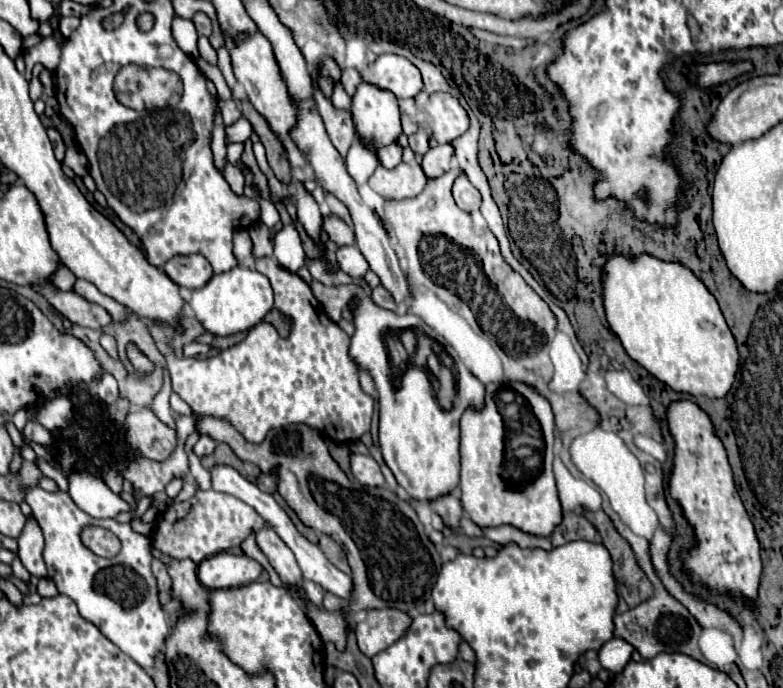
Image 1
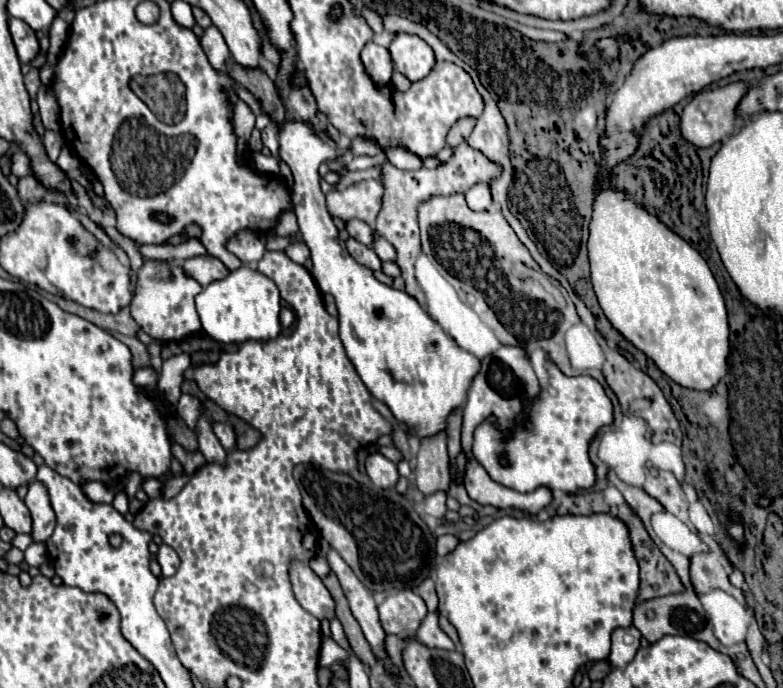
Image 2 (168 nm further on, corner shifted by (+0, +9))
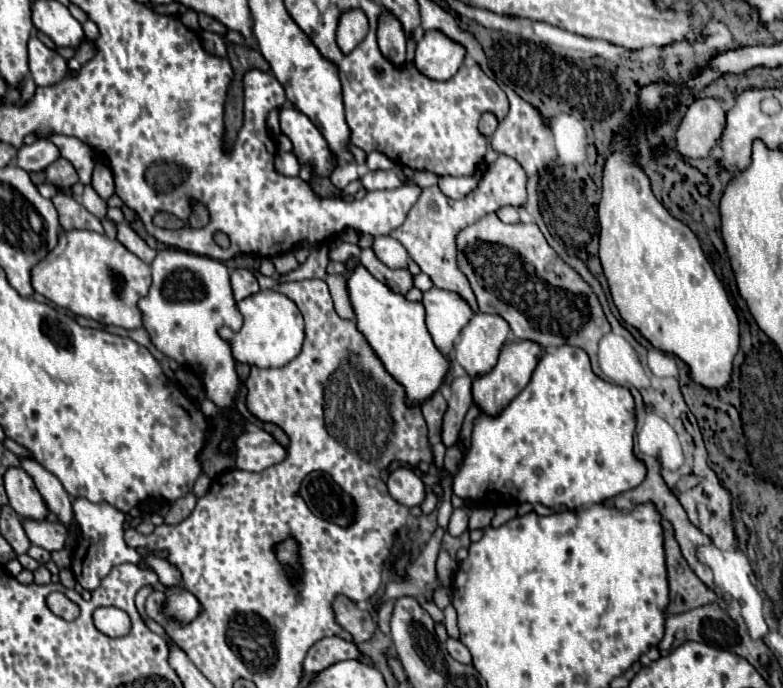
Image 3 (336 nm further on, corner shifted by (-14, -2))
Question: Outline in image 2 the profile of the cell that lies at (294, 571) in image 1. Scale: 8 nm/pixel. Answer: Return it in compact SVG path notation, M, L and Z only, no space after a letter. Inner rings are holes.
M292 564L292 588L302 608L308 610L318 620L332 620L334 614L334 598L330 596L324 582L312 572L306 564Z

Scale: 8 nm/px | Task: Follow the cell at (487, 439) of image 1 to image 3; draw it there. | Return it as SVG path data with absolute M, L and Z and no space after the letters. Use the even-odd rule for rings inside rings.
M530 341L506 343L502 347L502 351L500 351L500 357L498 357L496 367L488 375L474 379L474 385L472 385L474 405L478 405L480 411L486 413L486 415L490 415L490 417L500 415L502 409L530 383L532 373L534 373L534 367L538 365L540 357L542 357L542 349L540 349L538 343L530 343Z

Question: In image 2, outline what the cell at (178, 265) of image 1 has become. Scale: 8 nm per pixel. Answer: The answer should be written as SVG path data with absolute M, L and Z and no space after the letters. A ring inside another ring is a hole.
M200 256L200 258L184 260L182 268L188 272L188 276L194 276L202 286L208 286L210 282L222 280L230 274L230 270L214 256Z

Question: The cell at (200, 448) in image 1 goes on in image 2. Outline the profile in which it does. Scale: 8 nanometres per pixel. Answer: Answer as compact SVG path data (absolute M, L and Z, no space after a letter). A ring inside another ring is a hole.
M220 422L214 424L214 432L216 432L216 436L218 436L218 440L220 440L224 450L236 448L236 432L228 422L226 424L220 424Z

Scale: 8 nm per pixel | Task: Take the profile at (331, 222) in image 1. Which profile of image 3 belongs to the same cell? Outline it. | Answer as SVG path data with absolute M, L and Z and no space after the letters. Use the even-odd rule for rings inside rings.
M380 235L380 237L374 237L374 245L372 245L376 257L392 267L392 269L398 269L398 267L406 267L406 261L408 261L408 251L404 249L404 245L396 239L392 239L390 235Z

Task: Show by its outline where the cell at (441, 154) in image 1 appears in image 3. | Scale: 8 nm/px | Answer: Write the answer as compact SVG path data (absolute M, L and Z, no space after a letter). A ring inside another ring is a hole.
M484 113L484 115L482 115L482 119L480 119L480 125L478 125L480 133L482 133L484 137L492 137L492 133L496 131L496 127L498 127L496 117L494 117L492 113Z

